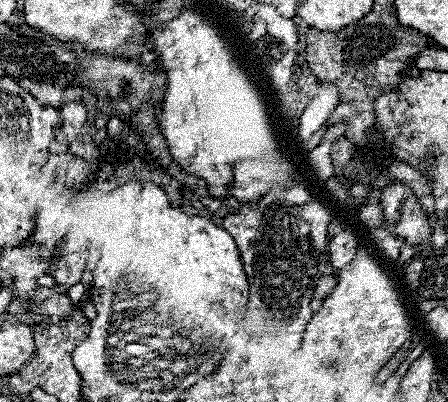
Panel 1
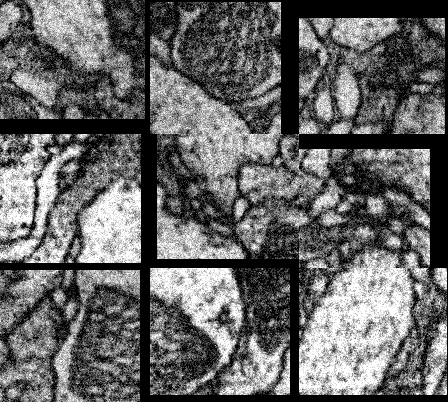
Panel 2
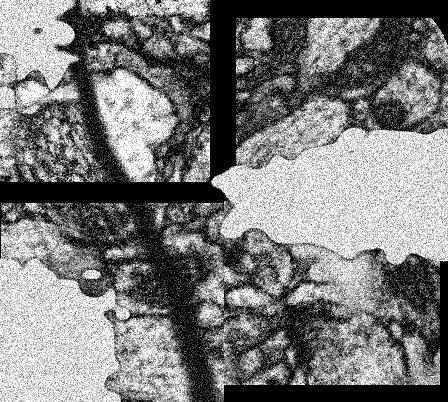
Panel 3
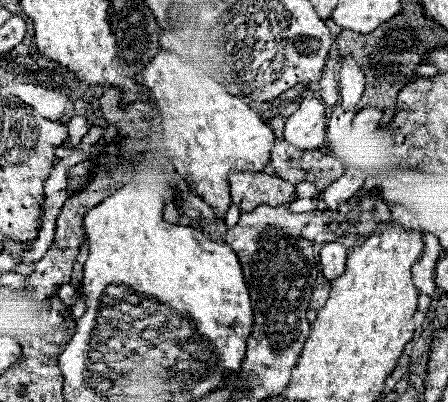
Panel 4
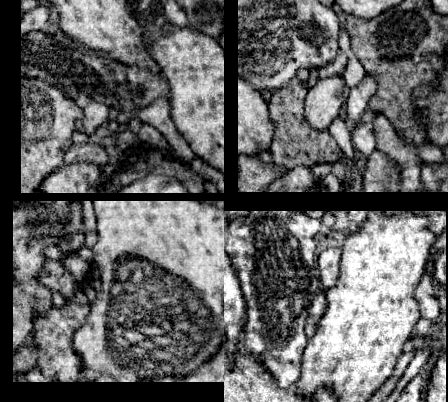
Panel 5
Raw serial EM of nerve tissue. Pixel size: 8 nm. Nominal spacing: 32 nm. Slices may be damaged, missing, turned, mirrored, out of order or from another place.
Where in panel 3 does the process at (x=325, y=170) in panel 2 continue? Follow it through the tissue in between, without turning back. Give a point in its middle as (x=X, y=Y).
(x=314, y=272)

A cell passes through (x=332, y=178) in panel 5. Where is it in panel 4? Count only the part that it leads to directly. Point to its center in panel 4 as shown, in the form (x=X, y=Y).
(x=300, y=205)

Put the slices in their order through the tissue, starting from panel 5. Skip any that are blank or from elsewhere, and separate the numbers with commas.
5, 1, 3, 4, 2

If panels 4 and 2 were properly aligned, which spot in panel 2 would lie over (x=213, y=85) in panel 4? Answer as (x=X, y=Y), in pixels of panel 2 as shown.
(x=195, y=86)

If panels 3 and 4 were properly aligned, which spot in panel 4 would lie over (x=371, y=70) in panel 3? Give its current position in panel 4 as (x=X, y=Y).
(x=133, y=14)

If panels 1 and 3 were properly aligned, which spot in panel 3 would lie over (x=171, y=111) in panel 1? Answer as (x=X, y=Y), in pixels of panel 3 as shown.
(x=264, y=130)

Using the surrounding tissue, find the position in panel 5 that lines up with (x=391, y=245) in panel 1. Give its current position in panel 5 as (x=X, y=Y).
(x=419, y=241)

